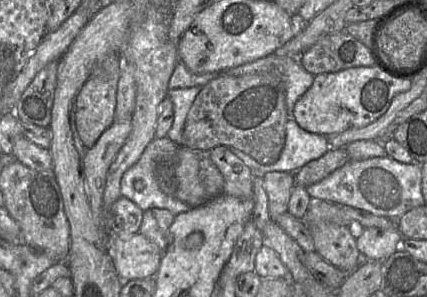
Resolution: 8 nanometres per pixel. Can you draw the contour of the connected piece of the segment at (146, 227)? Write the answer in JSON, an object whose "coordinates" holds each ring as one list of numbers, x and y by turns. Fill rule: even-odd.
{"coordinates":[[147,209,143,212,138,233,144,235,163,253,169,242,169,228,174,219,175,214,167,209]]}

